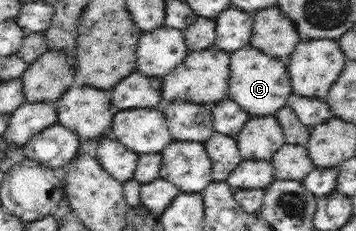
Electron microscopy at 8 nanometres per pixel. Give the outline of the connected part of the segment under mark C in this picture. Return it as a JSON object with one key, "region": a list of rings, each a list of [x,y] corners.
{"region":[[[240,48],[234,54],[230,53],[230,76],[228,76],[228,99],[236,103],[242,110],[252,117],[274,115],[278,108],[286,104],[291,95],[291,86],[288,84],[288,72],[284,62],[272,60],[264,56],[256,48]]]}

